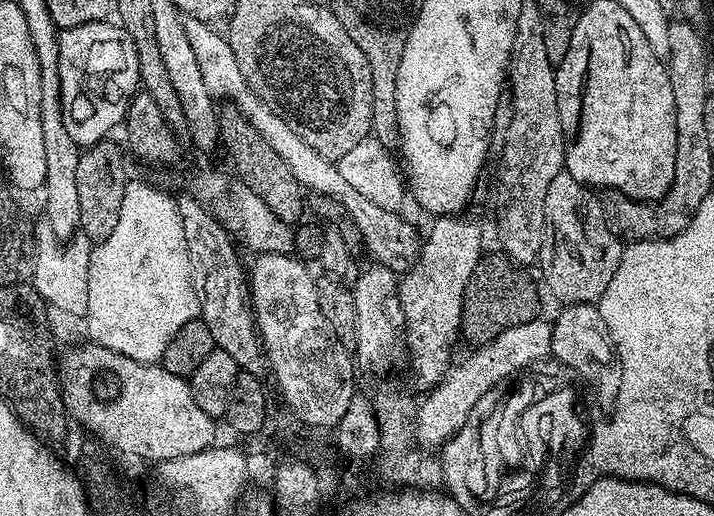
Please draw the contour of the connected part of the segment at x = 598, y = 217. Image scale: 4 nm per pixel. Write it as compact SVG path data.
M567 170L558 174L546 190L544 237L538 269L544 275L548 292L561 305L596 304L602 298L614 270L618 270L625 245L606 222L605 205L596 201L597 193L578 182Z

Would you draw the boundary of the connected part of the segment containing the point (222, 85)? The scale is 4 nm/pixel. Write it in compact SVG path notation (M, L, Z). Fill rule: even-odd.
M184 16L183 21L186 38L190 40L194 58L198 58L198 67L202 70L202 82L206 82L206 90L210 90L213 98L217 101L224 100L220 102L227 102L244 115L246 122L250 122L250 126L254 126L254 130L258 130L258 134L262 134L266 143L278 153L278 158L282 158L282 162L290 166L290 174L298 178L301 188L317 196L330 198L333 205L341 204L352 215L351 227L361 231L363 247L368 248L375 263L385 264L391 272L397 274L410 271L419 257L422 243L421 237L416 237L415 226L410 221L403 220L399 211L386 210L378 206L378 202L370 202L366 194L358 194L358 190L354 190L354 186L350 186L350 182L342 178L339 163L328 160L318 154L318 150L306 146L306 142L302 142L302 138L298 138L298 134L294 134L294 130L290 130L290 126L286 126L286 122L282 122L282 118L278 118L278 114L274 114L270 106L266 106L256 97L246 78L242 78L238 58L234 58L234 50L230 50L227 35L220 33L219 36L212 29L215 27L211 23L193 16Z

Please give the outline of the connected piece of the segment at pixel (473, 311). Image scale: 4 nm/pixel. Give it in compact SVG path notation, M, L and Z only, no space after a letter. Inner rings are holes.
M498 253L483 255L470 274L470 281L463 292L461 335L474 346L488 344L503 330L520 326L539 317L538 290L529 276L516 268L507 256Z

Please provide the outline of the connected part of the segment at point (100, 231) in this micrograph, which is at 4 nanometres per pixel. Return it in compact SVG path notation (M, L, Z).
M105 138L83 149L78 158L80 232L92 242L110 238L110 234L114 234L114 226L118 226L118 213L122 210L122 194L130 183L130 176L124 173L126 152L121 145L120 148L112 138Z

